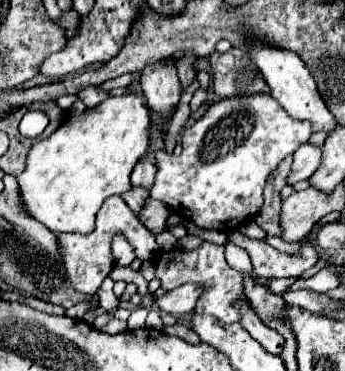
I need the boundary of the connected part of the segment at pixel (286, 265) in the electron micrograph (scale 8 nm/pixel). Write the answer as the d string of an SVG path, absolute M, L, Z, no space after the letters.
M231 231L227 241L243 247L251 255L251 263L255 273L263 279L267 277L299 277L303 271L317 263L317 251L311 241L303 241L303 249L299 255L283 255L273 249L269 243L259 243L259 239L251 239L241 231Z

